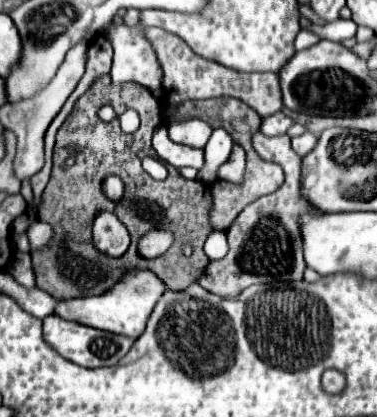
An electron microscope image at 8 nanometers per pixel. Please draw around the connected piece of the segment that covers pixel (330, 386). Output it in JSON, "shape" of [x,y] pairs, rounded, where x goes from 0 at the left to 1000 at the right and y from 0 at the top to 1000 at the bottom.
{"shape":[[[867,885],[857,894],[851,923],[873,947],[899,947],[915,933],[915,899],[905,890],[894,890],[894,885]]]}

